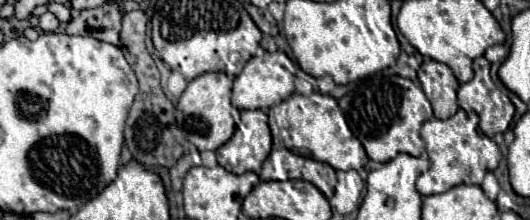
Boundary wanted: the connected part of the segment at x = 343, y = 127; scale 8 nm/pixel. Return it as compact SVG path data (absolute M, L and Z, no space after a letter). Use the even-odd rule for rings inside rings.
M313 92L310 96L292 94L284 102L272 107L267 115L274 149L308 150L314 160L326 162L342 171L359 171L368 164L364 146L356 140L338 101L330 95L319 92Z

